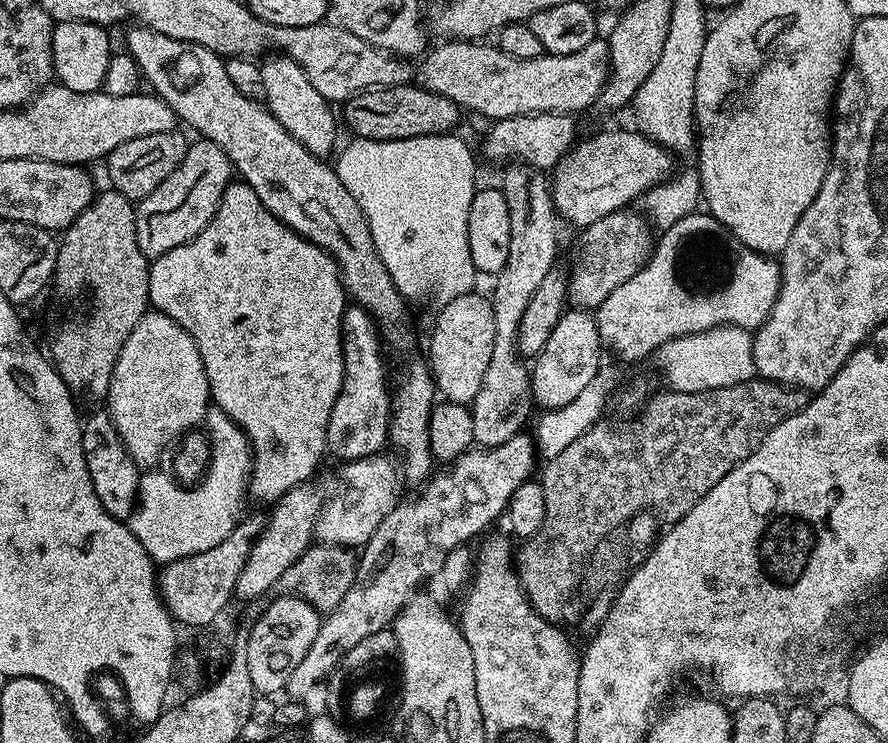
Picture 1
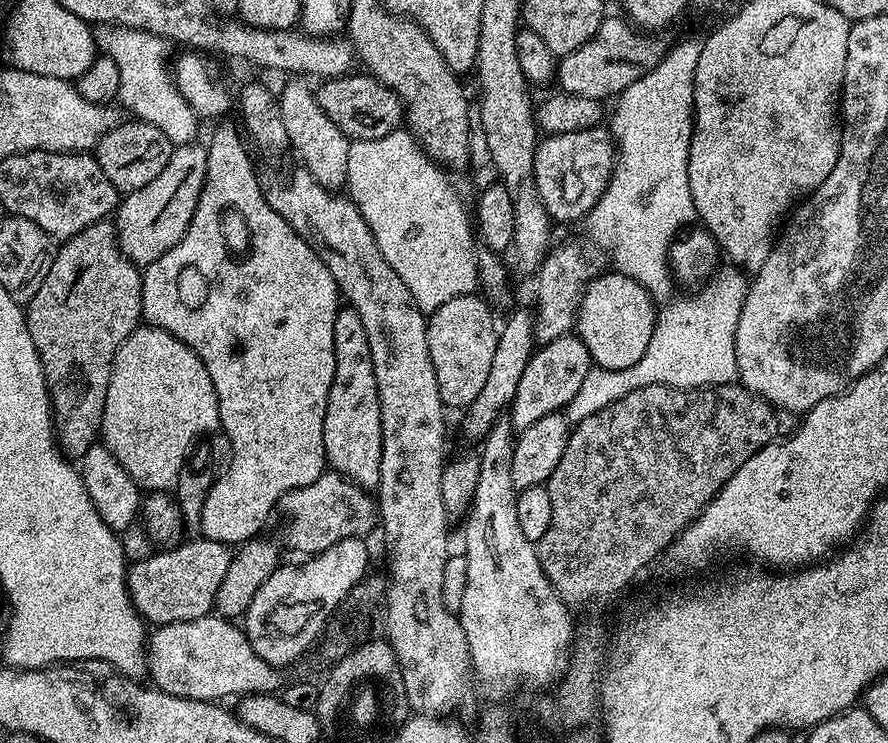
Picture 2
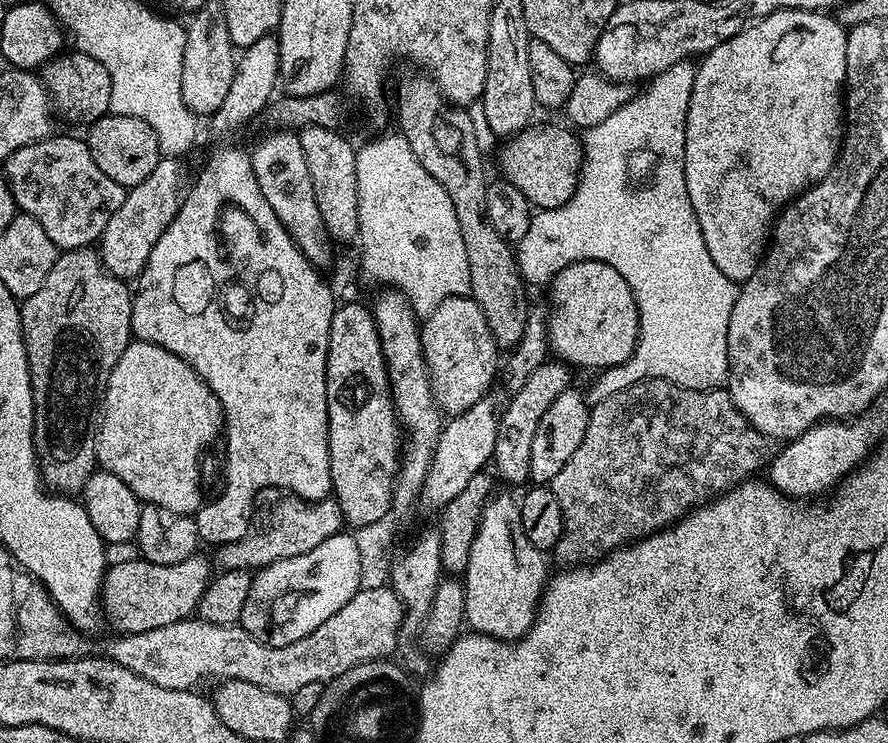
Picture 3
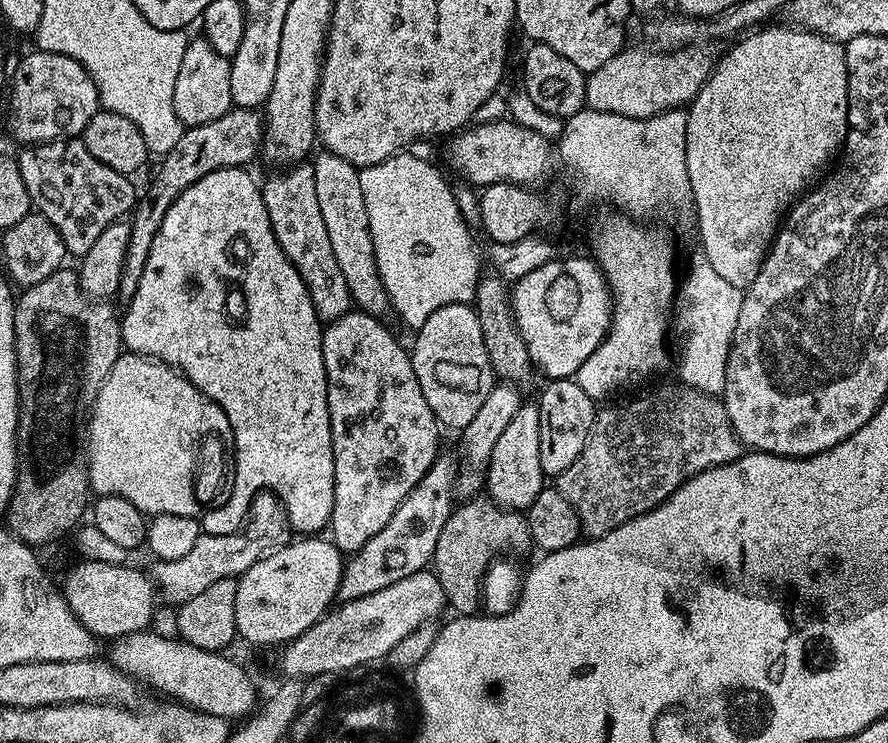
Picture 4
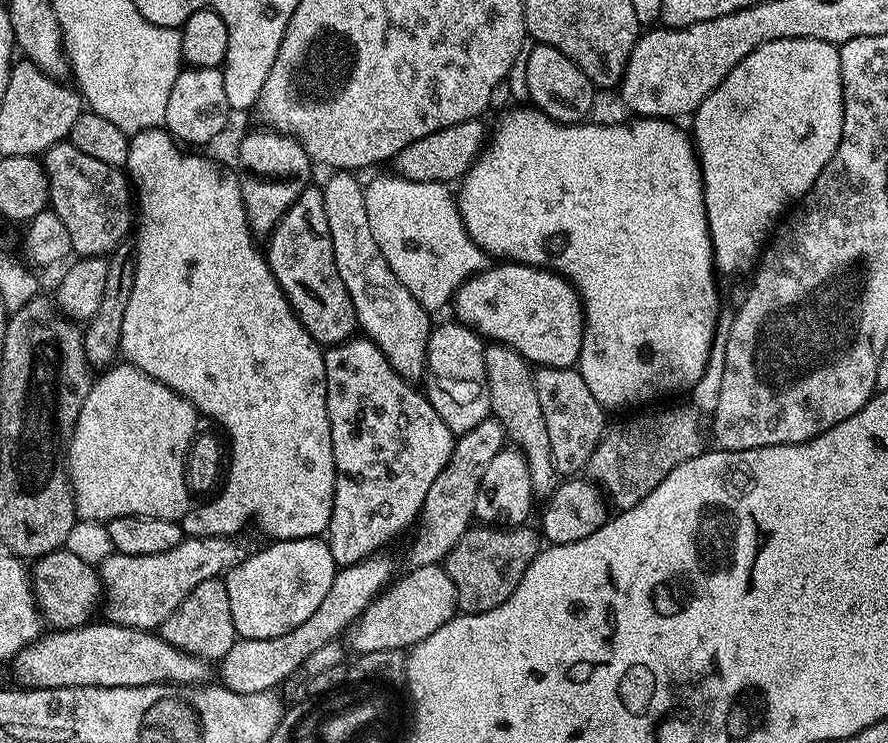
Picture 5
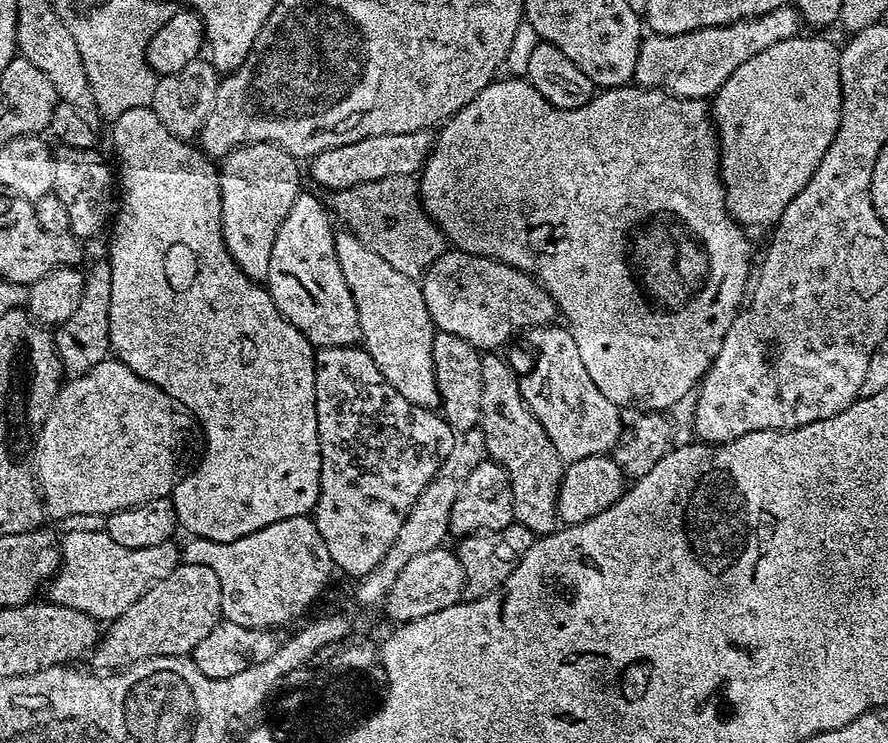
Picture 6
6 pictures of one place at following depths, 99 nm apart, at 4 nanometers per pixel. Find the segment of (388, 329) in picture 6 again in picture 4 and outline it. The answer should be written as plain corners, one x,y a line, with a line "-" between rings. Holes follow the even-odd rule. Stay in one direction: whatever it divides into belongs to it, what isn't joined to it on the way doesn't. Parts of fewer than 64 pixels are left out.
324,150
317,160
311,161
314,170
314,191
318,194
318,207
322,210
322,222
326,222
326,234
330,234
330,246
334,246
334,258
338,258
338,267
342,269
342,278
346,278
346,286
352,295
353,305
361,312
369,312
371,316
383,317
390,305
384,283
376,269
374,258
374,242
370,238
370,218
366,214
366,198
362,198
362,182
360,173
346,158

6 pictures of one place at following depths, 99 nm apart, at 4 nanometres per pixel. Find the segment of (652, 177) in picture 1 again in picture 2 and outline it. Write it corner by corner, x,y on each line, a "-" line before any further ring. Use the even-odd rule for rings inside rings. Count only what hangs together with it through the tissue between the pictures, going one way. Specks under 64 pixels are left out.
597,126
590,130
578,130
570,134
548,134
537,143
534,154
534,182
538,190
538,198
542,198
542,206
546,206
548,215
557,225
572,224
575,220
583,221
593,206
602,198
612,177
612,168
616,165
616,145
612,133
607,127

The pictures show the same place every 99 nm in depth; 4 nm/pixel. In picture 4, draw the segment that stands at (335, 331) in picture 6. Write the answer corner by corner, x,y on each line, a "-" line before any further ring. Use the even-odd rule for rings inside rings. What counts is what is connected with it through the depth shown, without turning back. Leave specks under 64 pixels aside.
297,162
285,167
277,176
263,181
262,191
266,202
266,214
270,214
270,226
274,230
274,238
278,238
278,246
282,246
286,258
290,258
302,282
306,282
306,290
314,302
314,310
320,315
321,321
336,320
353,307
352,295
346,286
346,278
342,278
338,258
334,258
334,246
330,246
330,234
326,234
326,222
322,222
322,210
318,207
318,194
314,191
314,170
311,163

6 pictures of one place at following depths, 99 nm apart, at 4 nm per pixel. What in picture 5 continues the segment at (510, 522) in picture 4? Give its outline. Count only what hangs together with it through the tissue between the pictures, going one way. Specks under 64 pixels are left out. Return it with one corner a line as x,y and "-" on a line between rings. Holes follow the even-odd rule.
471,526
445,557
442,567
450,574
456,591
456,606
461,613
473,616
494,610
522,582
522,574
542,551
542,536
535,527

